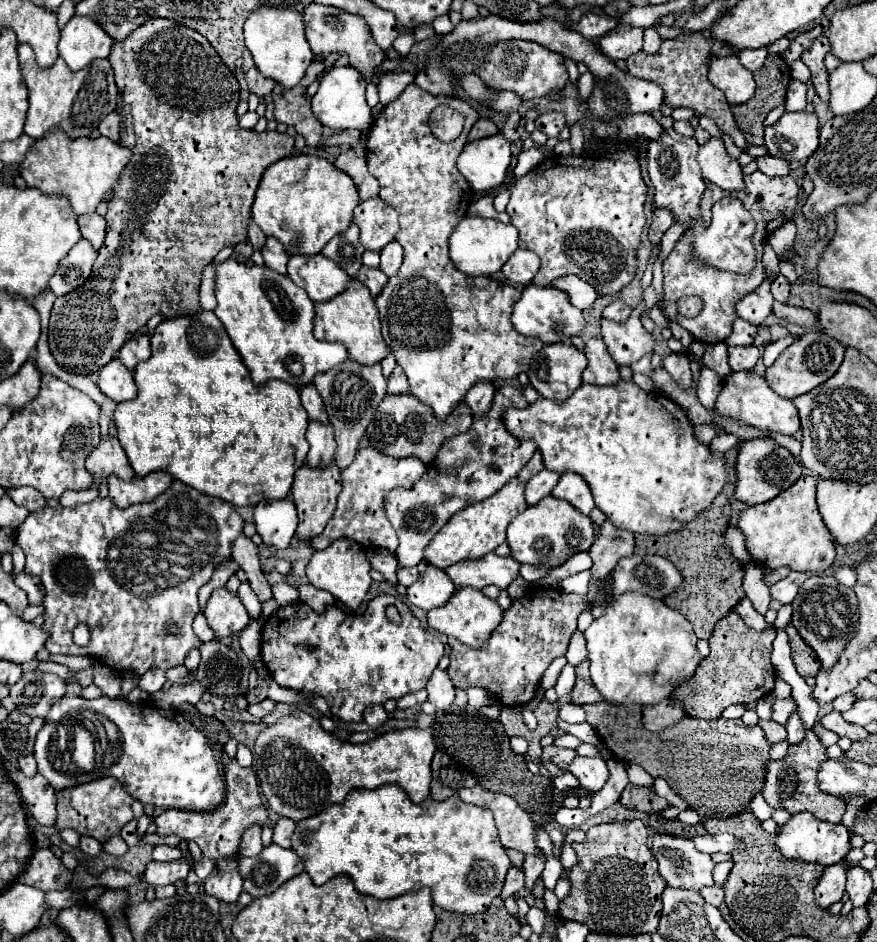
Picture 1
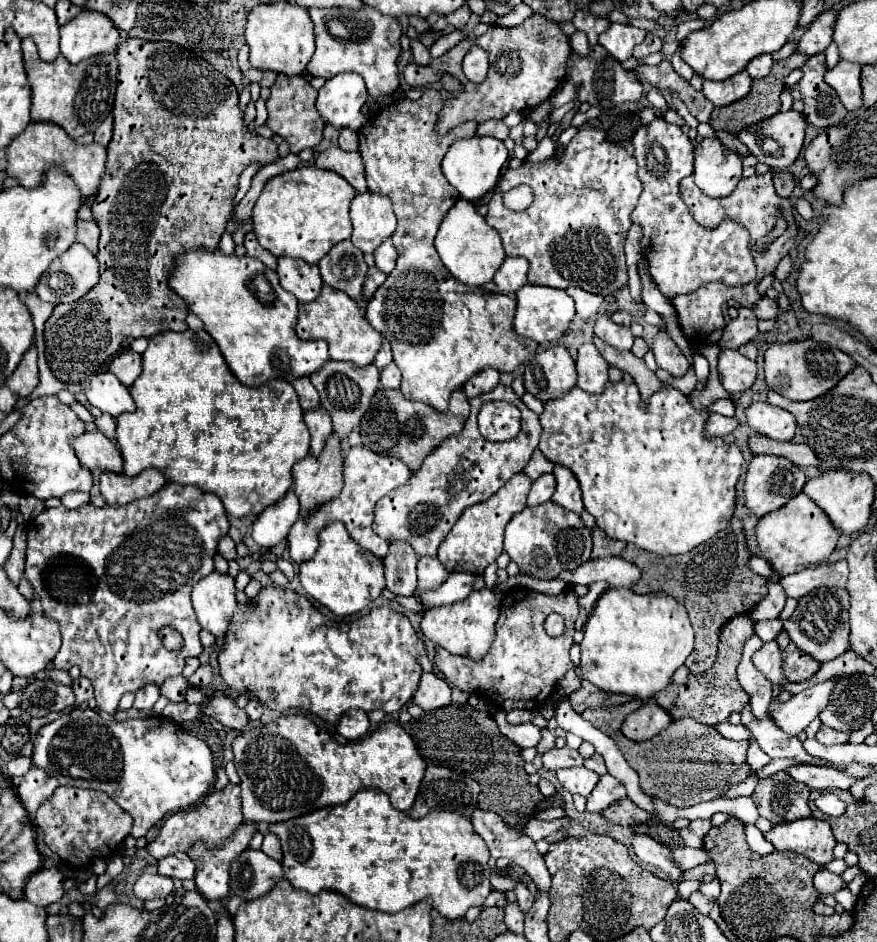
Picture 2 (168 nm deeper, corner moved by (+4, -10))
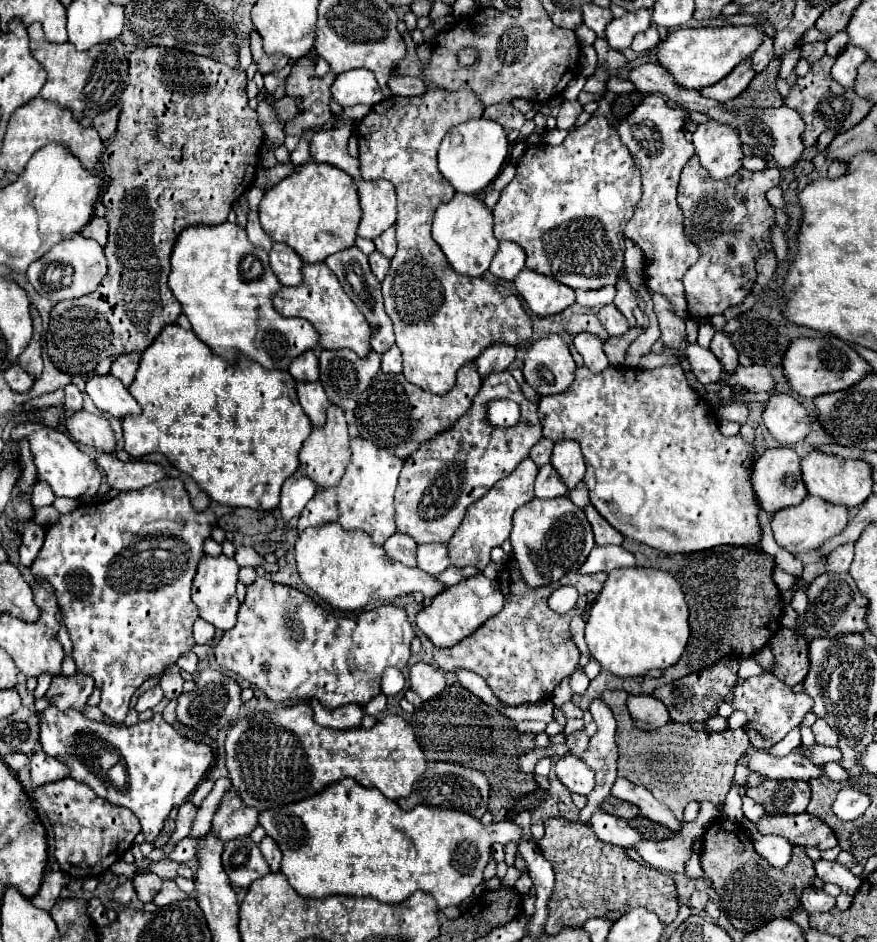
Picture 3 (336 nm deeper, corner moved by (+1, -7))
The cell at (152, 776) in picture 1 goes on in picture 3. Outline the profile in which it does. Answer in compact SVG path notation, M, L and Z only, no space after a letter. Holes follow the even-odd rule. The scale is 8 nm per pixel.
M49 707L41 713L39 727L43 751L67 765L75 781L89 785L109 803L131 809L141 821L145 841L149 843L153 843L163 831L163 823L171 809L183 805L195 791L213 761L211 747L181 737L169 723L163 721L161 715L153 715L145 723L141 721L133 727L125 727L91 721L77 709L61 711L57 707ZM115 765L125 769L123 785L109 783L107 773Z

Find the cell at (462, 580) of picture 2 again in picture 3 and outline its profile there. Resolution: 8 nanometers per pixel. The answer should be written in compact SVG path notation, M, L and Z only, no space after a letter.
M329 523L325 527L315 527L315 529L305 529L295 543L295 559L297 559L297 569L301 573L301 579L327 603L341 611L355 611L365 607L371 601L389 601L399 595L409 595L409 593L423 593L425 599L433 599L437 593L441 593L445 587L435 581L431 575L423 573L421 569L411 569L405 567L403 563L395 563L387 559L387 553L383 551L381 545L371 543L371 537L365 531L345 531L339 523Z

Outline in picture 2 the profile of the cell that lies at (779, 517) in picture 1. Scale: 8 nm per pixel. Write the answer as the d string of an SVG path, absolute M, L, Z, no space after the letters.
M804 492L792 498L784 508L762 516L754 532L762 558L780 578L794 574L800 566L816 566L828 562L840 536L828 516Z

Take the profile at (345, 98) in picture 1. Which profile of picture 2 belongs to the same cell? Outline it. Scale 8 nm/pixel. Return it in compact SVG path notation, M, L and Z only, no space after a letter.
M344 72L344 74L336 74L334 78L326 80L326 84L318 90L318 100L316 100L316 110L318 114L324 118L326 124L332 124L338 130L352 130L358 132L360 126L364 126L364 122L368 122L368 116L362 112L362 106L368 100L368 90L364 86L364 80L358 74L352 72Z

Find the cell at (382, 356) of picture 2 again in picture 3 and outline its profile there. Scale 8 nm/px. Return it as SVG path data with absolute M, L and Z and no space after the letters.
M349 247L345 251L339 251L335 255L329 255L325 259L325 265L337 275L341 287L345 289L345 293L351 297L351 301L359 307L359 311L365 315L367 323L371 325L371 349L377 353L385 353L391 345L395 345L395 333L393 333L393 325L389 315L383 309L383 297L381 297L381 283L377 281L377 277L371 273L369 269L369 261L367 257L361 253L359 247Z

